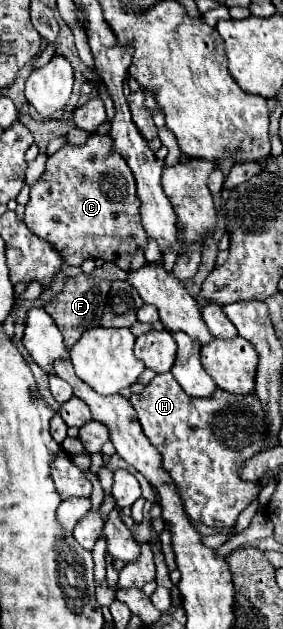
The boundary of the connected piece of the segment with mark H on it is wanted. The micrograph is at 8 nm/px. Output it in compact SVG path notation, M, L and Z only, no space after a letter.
M162 373L162 375L156 375L150 381L150 385L144 387L142 393L132 395L128 401L136 409L146 437L160 451L164 469L176 481L176 487L180 491L180 497L184 501L184 511L188 513L188 517L208 527L232 529L236 525L238 515L246 509L246 505L254 499L258 491L256 483L244 483L238 477L240 465L252 455L260 453L264 445L266 419L264 419L262 403L258 401L258 397L246 395L246 397L236 399L234 395L228 395L218 389L216 395L210 399L196 399L184 393L184 389L174 381L172 373Z

